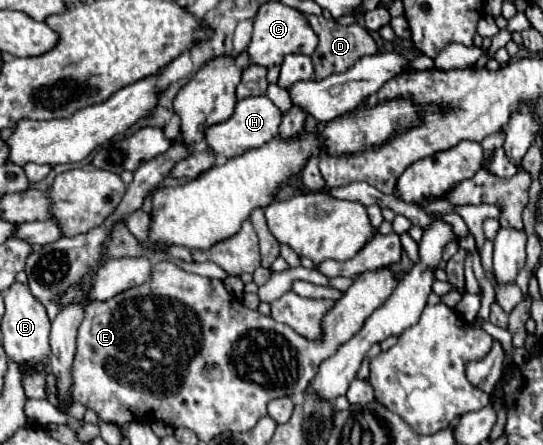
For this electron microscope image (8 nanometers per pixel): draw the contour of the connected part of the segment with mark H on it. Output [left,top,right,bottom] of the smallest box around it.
[205,96,283,158]

